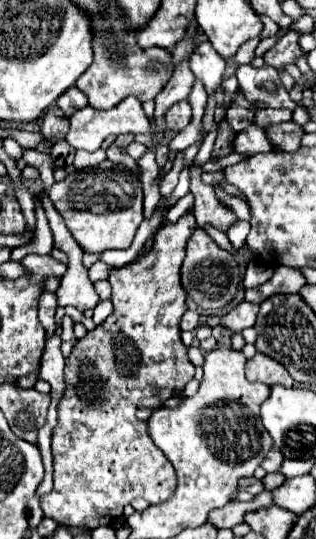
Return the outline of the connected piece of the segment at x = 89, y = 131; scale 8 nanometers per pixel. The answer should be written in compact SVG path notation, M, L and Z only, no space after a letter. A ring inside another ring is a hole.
M129 96L127 100L123 100L121 104L109 108L109 110L97 110L91 106L79 108L73 116L71 116L71 128L65 136L65 140L73 146L73 148L83 148L83 150L97 150L101 148L101 144L109 138L109 136L117 136L117 134L151 134L151 120L145 116L141 102L135 96Z

